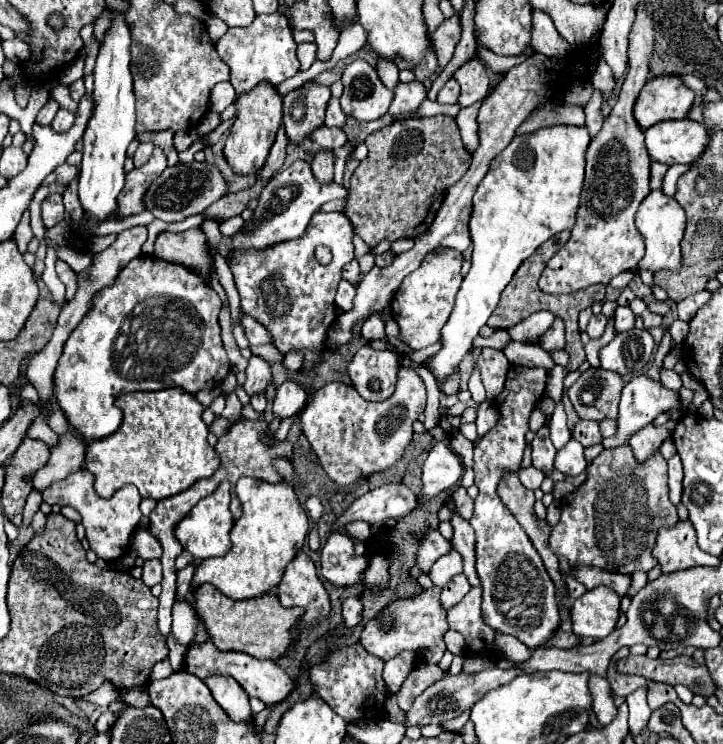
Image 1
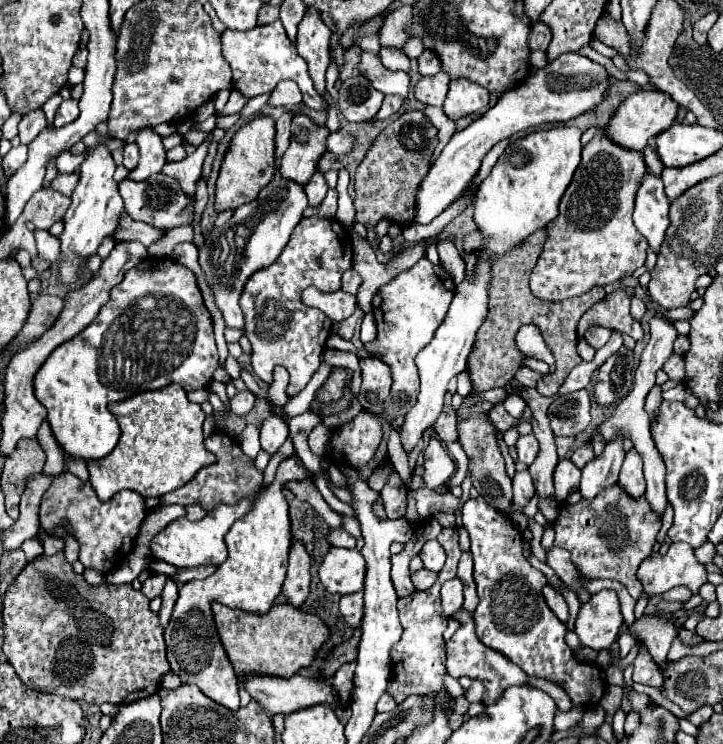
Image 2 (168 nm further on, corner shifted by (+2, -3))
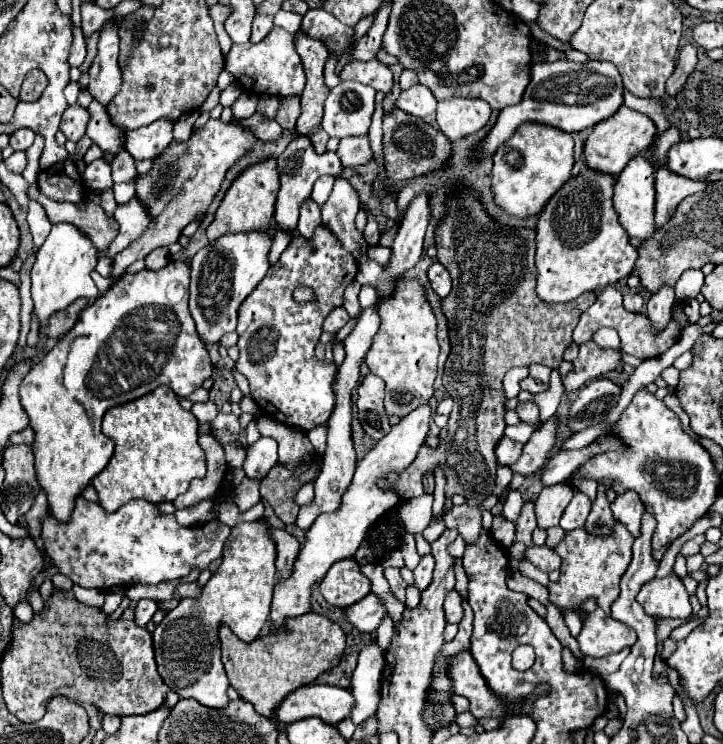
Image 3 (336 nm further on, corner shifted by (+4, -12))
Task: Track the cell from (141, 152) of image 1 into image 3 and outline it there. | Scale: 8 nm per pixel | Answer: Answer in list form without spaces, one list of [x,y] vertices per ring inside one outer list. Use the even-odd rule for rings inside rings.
[[[124,148],[116,154],[116,158],[110,164],[110,168],[112,168],[114,182],[130,182],[138,174],[136,168],[134,168],[134,158]]]

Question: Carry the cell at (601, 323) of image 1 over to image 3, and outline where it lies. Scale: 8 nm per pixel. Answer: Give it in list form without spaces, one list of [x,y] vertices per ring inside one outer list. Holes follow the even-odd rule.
[[[588,340],[588,342],[580,344],[578,358],[572,362],[574,364],[572,374],[562,378],[564,390],[574,392],[574,390],[582,388],[586,382],[616,370],[620,366],[620,362],[622,362],[622,352],[620,350],[600,348],[596,342]]]

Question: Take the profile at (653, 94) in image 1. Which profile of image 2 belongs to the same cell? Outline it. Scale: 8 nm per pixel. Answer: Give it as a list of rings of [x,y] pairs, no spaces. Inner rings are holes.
[[[640,89],[636,93],[632,93],[618,109],[616,109],[616,115],[610,119],[610,123],[606,125],[606,131],[610,135],[610,139],[614,139],[618,145],[622,147],[630,147],[630,149],[636,149],[636,151],[644,151],[646,143],[662,133],[664,129],[668,129],[676,115],[678,115],[678,103],[664,91],[658,91],[658,89]]]

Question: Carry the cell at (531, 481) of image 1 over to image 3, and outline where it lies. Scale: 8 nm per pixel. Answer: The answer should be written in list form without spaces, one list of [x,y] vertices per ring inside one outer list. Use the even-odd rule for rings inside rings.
[[[512,490],[504,502],[504,508],[502,508],[502,518],[504,520],[510,520],[514,522],[518,516],[520,516],[520,510],[522,510],[522,494]]]

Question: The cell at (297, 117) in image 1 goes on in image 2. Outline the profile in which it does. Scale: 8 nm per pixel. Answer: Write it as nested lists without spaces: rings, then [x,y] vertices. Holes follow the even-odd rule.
[[[296,113],[292,117],[290,147],[280,159],[280,173],[286,179],[306,185],[314,175],[316,163],[326,151],[326,135],[330,131],[324,125],[314,123],[308,115]]]

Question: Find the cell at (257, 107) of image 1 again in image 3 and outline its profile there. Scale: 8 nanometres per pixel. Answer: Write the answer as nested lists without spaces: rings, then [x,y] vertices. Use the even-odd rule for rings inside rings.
[[[270,158],[262,164],[256,164],[242,172],[226,192],[214,222],[208,226],[206,236],[210,242],[218,240],[224,234],[236,234],[236,232],[252,232],[252,230],[270,230],[272,228],[272,216],[274,216],[274,202],[278,194],[278,170],[276,160]]]

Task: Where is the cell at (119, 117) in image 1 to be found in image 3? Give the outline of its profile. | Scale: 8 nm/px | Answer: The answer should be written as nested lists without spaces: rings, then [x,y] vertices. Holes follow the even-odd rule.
[[[56,224],[48,234],[46,242],[36,254],[32,276],[32,300],[34,314],[40,322],[40,328],[48,324],[48,318],[68,308],[76,298],[98,298],[98,288],[90,278],[90,272],[96,268],[96,246],[70,224]]]

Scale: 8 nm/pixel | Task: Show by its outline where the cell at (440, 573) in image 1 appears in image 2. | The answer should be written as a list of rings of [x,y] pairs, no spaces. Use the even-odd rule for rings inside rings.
[[[422,569],[422,571],[418,571],[416,575],[412,573],[412,583],[414,583],[414,587],[416,587],[418,591],[430,589],[430,587],[436,583],[436,579],[438,579],[438,573],[428,571],[428,569]]]

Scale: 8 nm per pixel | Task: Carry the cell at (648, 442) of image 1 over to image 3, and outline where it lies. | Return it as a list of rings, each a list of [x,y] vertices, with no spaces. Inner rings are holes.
[[[624,492],[624,496],[618,496],[612,504],[612,514],[614,518],[628,528],[628,532],[638,538],[640,536],[640,522],[644,514],[644,506],[640,504],[640,498],[636,492]]]

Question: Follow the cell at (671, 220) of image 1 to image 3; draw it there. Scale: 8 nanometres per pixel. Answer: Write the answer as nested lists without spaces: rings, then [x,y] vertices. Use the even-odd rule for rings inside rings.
[[[644,154],[634,156],[626,164],[626,168],[620,172],[616,186],[614,186],[614,196],[612,196],[614,210],[618,214],[618,222],[628,232],[628,236],[646,240],[648,236],[654,234],[654,228],[652,228],[654,194],[656,192],[654,192],[654,168],[652,168],[652,164],[648,164],[648,158],[644,158]]]

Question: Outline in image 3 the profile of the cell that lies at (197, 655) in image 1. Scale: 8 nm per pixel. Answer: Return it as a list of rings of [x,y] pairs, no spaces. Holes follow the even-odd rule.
[[[308,684],[282,700],[276,710],[276,720],[284,726],[316,716],[334,726],[350,716],[354,704],[354,696],[346,688]]]

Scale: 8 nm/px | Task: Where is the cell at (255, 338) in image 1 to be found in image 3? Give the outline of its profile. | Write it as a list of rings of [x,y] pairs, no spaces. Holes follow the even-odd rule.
[[[274,228],[272,232],[246,232],[246,234],[236,234],[236,236],[222,236],[220,240],[216,240],[216,244],[208,244],[192,258],[190,262],[190,268],[192,268],[190,314],[196,322],[196,332],[202,344],[220,342],[224,334],[236,330],[236,316],[238,316],[240,304],[246,300],[246,296],[256,288],[256,284],[266,276],[270,268],[268,250],[272,244],[272,236],[274,236]]]

